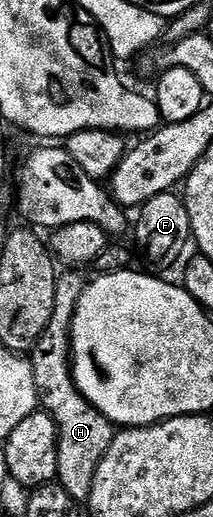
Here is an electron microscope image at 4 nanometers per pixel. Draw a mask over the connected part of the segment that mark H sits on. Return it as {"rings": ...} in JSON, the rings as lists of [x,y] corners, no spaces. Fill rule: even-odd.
{"rings":[[[79,270],[68,271],[69,275],[61,274],[56,281],[56,304],[53,316],[49,324],[42,332],[34,347],[30,351],[30,362],[34,373],[34,385],[36,386],[36,397],[39,406],[51,415],[57,425],[57,471],[56,479],[61,487],[70,493],[70,497],[77,501],[87,500],[90,489],[94,485],[94,473],[112,444],[114,434],[113,423],[84,399],[82,393],[76,388],[72,377],[72,364],[70,362],[70,340],[72,337],[72,318],[75,315],[75,307],[79,301],[80,294],[84,291],[85,277],[79,275]]]}

